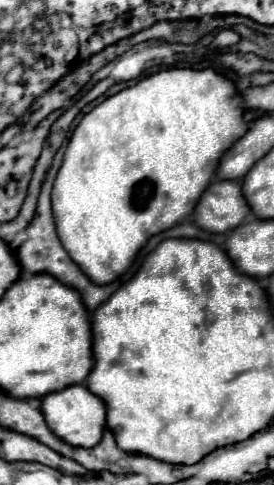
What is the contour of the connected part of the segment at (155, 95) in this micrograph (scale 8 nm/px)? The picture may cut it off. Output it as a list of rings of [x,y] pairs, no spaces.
[[[168,69],[144,77],[132,87],[96,105],[74,129],[52,189],[56,231],[68,255],[96,285],[122,275],[146,241],[194,211],[194,203],[216,173],[218,159],[250,127],[242,117],[234,85],[212,69]]]

